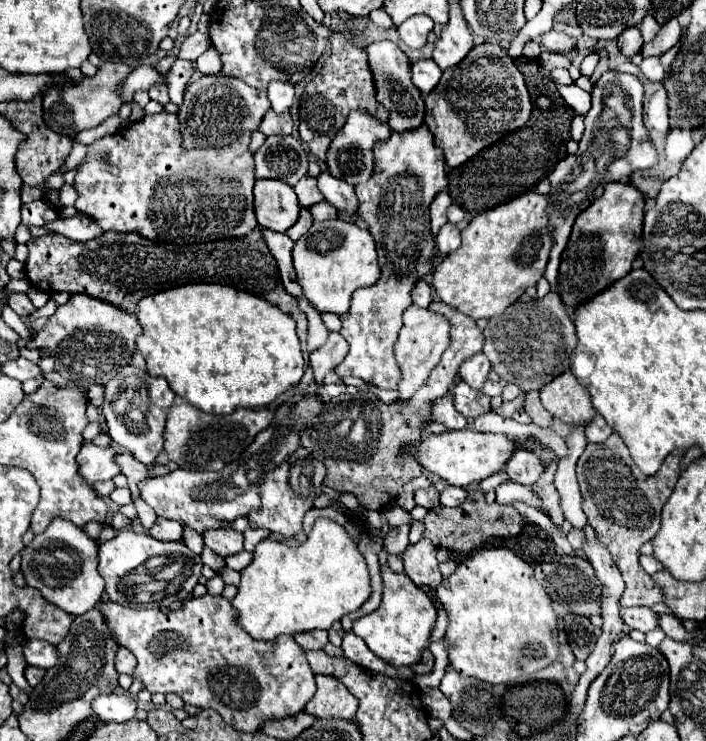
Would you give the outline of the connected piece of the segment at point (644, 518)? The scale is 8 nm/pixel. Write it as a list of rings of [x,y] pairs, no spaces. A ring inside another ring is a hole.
[[[613,432],[601,444],[589,444],[581,458],[577,460],[577,478],[583,494],[583,512],[593,526],[597,540],[611,552],[617,568],[627,584],[621,598],[621,606],[653,606],[663,602],[665,596],[657,590],[651,576],[639,564],[639,546],[651,542],[659,530],[661,508],[671,496],[675,482],[679,478],[679,464],[683,452],[671,454],[655,476],[643,478],[625,442]]]

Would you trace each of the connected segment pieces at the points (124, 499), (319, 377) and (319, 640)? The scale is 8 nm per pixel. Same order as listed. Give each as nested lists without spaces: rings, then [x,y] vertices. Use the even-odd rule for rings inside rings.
[[[115,488],[113,492],[111,492],[111,500],[121,508],[121,506],[125,506],[125,504],[131,504],[131,492],[129,492],[129,488]]]
[[[329,332],[329,340],[315,352],[309,354],[309,364],[315,374],[315,382],[321,386],[329,370],[333,370],[347,354],[347,340],[339,332]]]
[[[307,630],[295,636],[297,644],[303,650],[323,650],[323,646],[329,642],[327,640],[327,632],[325,630]]]

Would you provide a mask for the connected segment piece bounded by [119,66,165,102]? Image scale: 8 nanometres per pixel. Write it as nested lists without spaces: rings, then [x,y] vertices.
[[[137,66],[133,72],[125,78],[125,82],[119,86],[121,90],[121,100],[131,102],[133,94],[137,90],[149,90],[155,84],[163,84],[165,76],[155,68],[155,66]]]

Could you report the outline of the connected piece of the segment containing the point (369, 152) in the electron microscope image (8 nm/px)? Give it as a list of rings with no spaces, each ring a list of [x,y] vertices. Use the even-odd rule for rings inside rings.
[[[351,110],[345,126],[335,134],[333,142],[329,144],[329,152],[327,152],[327,172],[335,178],[345,180],[347,184],[355,186],[359,182],[367,182],[375,170],[375,158],[373,158],[373,146],[379,140],[385,140],[391,134],[391,128],[385,122],[377,120],[373,114],[369,114],[367,110]]]

